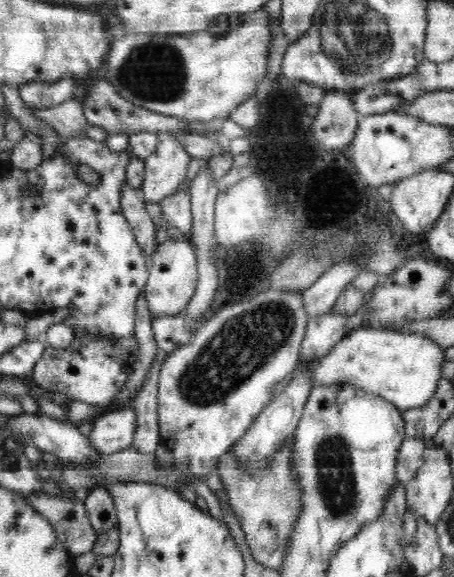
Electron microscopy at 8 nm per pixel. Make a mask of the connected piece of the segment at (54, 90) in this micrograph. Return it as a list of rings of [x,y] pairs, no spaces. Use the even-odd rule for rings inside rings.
[[[65,79],[51,84],[33,81],[17,88],[27,106],[43,109],[59,107],[67,100],[75,99],[75,91],[79,91],[77,85]]]

